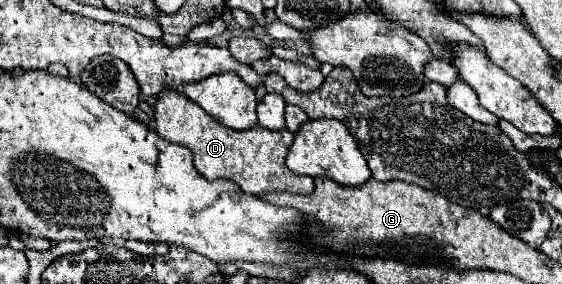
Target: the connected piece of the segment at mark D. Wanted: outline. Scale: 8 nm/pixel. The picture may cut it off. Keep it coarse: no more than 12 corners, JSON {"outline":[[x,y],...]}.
{"outline":[[179,91],[155,101],[155,131],[197,171],[243,193],[311,193],[285,165],[287,129],[227,129]]}

